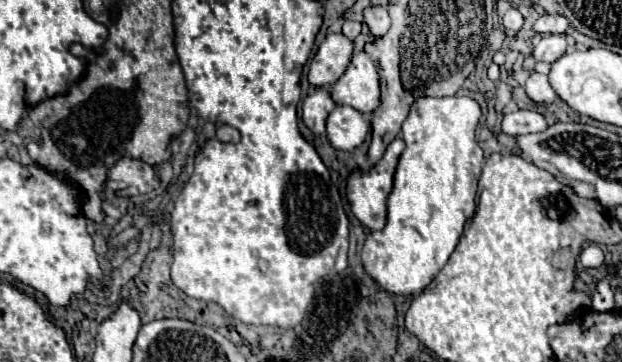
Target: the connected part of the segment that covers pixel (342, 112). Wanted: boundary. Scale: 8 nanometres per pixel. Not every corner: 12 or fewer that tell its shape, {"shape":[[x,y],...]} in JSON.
{"shape":[[351,106],[327,118],[327,138],[337,150],[355,150],[369,122]]}

